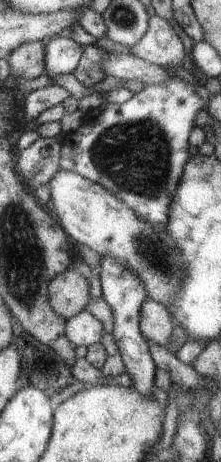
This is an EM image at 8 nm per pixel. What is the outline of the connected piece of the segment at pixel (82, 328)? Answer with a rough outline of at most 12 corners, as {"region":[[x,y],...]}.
{"region":[[84,310],[66,321],[65,336],[75,347],[102,339],[100,322]]}

